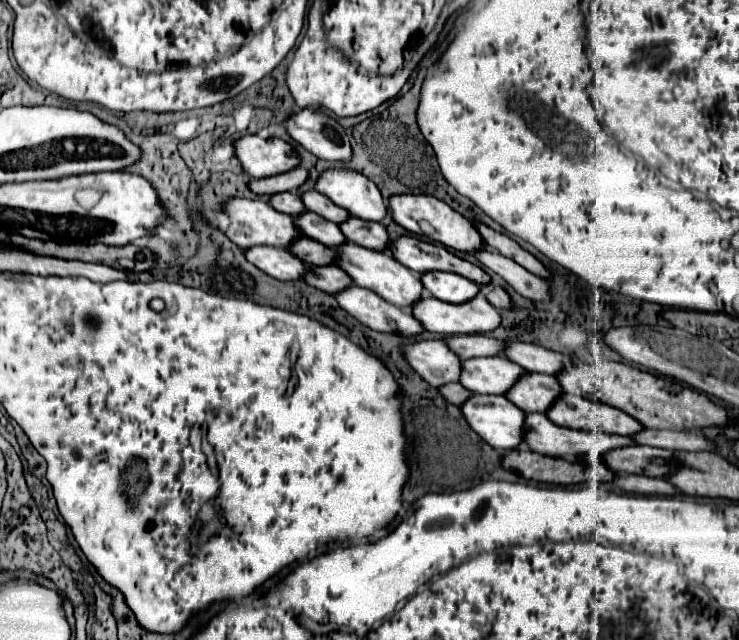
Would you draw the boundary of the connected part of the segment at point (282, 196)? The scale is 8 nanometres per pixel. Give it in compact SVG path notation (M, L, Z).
M293 191L293 193L277 193L271 195L271 205L281 211L281 213L289 213L289 215L301 215L301 211L305 213L305 205L301 201L301 197Z

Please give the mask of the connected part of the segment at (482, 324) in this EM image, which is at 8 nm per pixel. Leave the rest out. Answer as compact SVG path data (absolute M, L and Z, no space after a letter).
M479 293L475 299L471 299L469 303L461 303L461 305L453 305L453 303L445 303L445 301L437 301L435 297L423 297L421 301L417 301L411 309L411 313L415 315L415 319L419 319L427 331L439 333L439 335L469 335L469 333L487 333L487 331L495 331L501 325L501 313L487 301L483 293Z

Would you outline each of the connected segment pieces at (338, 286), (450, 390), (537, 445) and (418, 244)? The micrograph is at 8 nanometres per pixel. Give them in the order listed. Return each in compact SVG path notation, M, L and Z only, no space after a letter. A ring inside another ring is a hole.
M311 267L309 275L305 277L305 283L329 291L331 295L337 295L353 285L353 279L341 269L341 267Z
M449 383L447 387L439 387L441 395L445 395L445 399L449 399L453 405L463 405L473 393L469 389L465 389L461 383Z
M527 413L527 433L525 433L525 445L541 455L547 457L567 457L577 459L577 457L593 457L593 459L603 459L609 451L621 449L635 445L631 437L621 437L621 435L605 435L605 433L593 433L593 431L569 431L567 427L557 427L547 419L547 415L529 415Z
M403 235L401 239L395 239L391 253L407 269L413 269L415 273L421 273L421 275L427 271L451 271L451 273L467 277L469 281L477 285L491 283L491 277L479 265L453 255L443 245L435 245L419 237Z

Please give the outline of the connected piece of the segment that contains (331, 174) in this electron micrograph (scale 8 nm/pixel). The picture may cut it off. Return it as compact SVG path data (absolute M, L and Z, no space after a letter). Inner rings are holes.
M329 169L321 173L317 191L329 195L333 203L345 207L351 215L365 221L381 221L387 215L387 205L377 185L365 175L349 169Z

